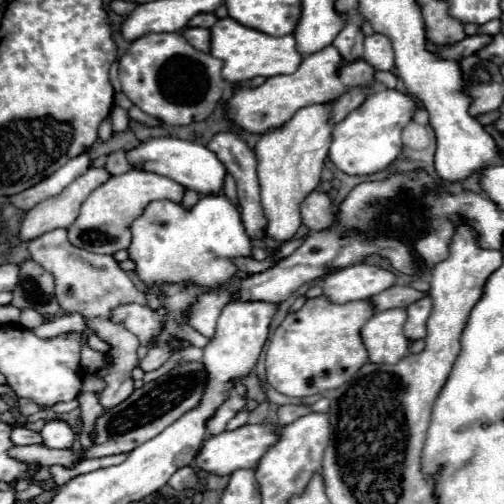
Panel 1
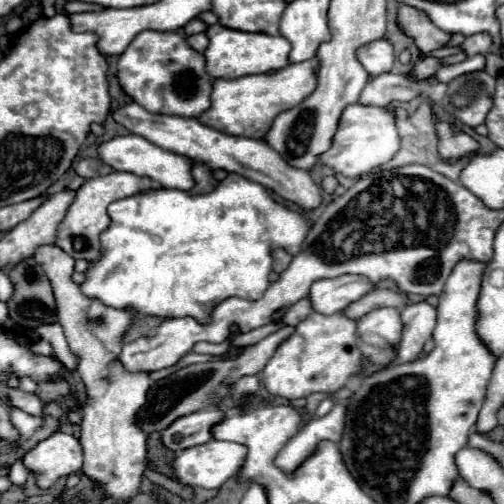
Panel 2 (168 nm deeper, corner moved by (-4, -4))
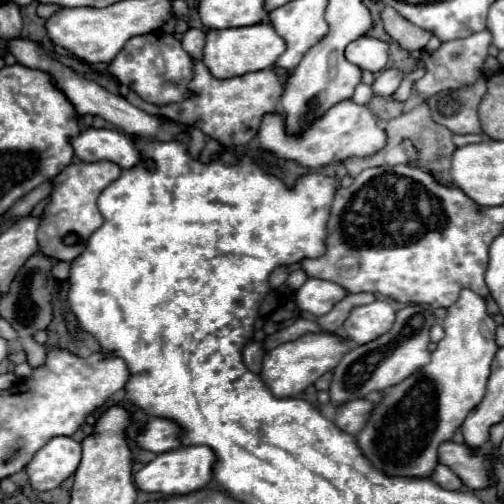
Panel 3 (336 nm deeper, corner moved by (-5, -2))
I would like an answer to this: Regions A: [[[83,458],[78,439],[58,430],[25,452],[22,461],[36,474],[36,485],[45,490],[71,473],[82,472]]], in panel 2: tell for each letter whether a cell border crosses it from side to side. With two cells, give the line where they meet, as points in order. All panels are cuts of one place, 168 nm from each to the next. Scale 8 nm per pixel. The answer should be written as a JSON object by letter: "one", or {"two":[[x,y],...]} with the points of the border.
{"A":"one"}

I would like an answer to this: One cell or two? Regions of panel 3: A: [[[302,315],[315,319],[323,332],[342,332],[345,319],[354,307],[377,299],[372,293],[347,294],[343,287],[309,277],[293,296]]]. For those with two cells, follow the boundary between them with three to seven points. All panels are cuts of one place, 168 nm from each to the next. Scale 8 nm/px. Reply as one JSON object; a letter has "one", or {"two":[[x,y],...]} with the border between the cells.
{"A":{"two":[[347,294],[326,314],[314,318]]}}

